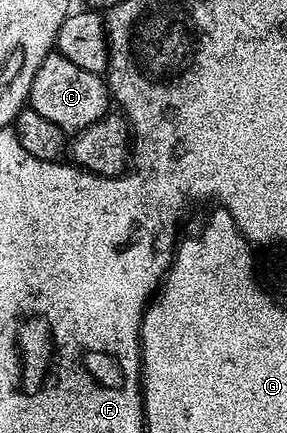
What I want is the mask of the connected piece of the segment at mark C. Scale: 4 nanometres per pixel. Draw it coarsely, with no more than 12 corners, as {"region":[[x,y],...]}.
{"region":[[49,54],[28,104],[65,133],[109,115],[101,73]]}

